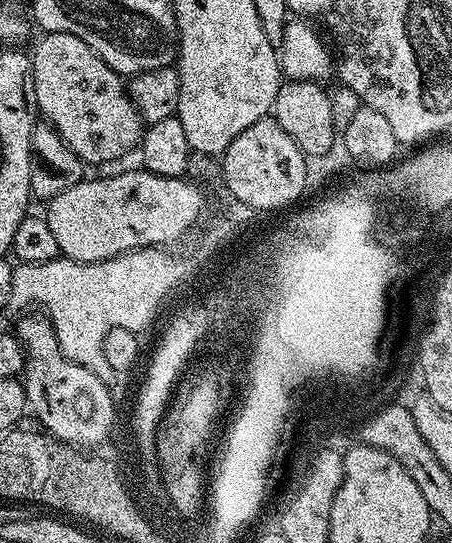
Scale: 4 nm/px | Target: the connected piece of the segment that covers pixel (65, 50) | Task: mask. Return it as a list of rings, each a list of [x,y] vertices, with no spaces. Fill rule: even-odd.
[[[54,31],[40,37],[42,39],[31,50],[38,112],[57,130],[63,142],[81,158],[82,164],[113,163],[116,159],[123,158],[132,147],[134,150],[141,142],[143,120],[129,98],[126,80],[112,71],[87,44],[79,41],[79,37]]]

